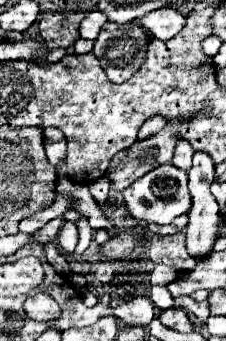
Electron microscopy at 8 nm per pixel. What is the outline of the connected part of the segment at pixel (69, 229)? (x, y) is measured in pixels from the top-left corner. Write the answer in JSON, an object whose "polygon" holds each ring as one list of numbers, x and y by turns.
{"polygon":[[73,222,63,224,63,228,59,232,59,246,69,254,75,250,75,246,77,246,77,226]]}

